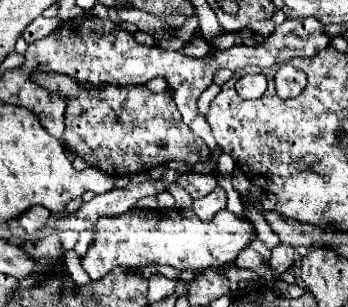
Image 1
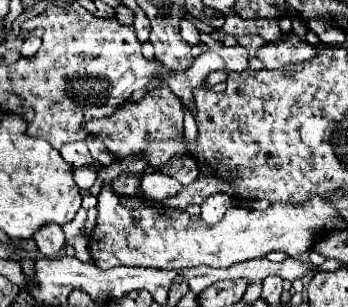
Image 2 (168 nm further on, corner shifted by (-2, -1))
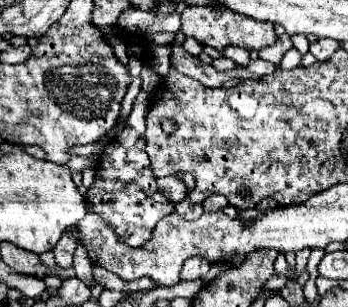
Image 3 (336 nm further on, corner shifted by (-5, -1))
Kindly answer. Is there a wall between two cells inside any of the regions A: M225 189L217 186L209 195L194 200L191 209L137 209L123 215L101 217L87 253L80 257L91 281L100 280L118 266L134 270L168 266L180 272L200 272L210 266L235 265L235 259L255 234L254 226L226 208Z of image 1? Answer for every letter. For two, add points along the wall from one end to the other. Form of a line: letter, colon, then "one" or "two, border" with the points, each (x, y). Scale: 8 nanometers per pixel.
A: two, border (191, 208), (203, 220), (212, 218), (222, 208), (225, 208)

